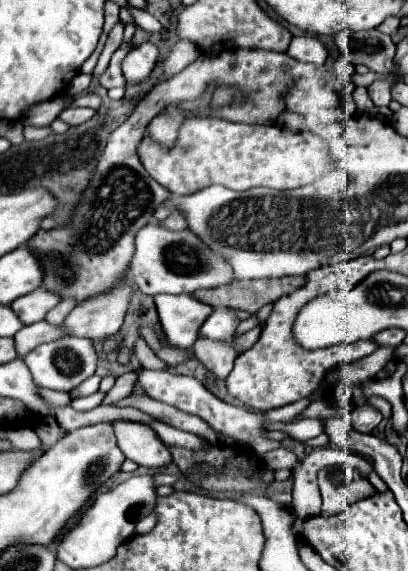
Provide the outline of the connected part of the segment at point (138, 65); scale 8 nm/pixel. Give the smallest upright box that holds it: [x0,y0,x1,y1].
[122,41,158,85]

